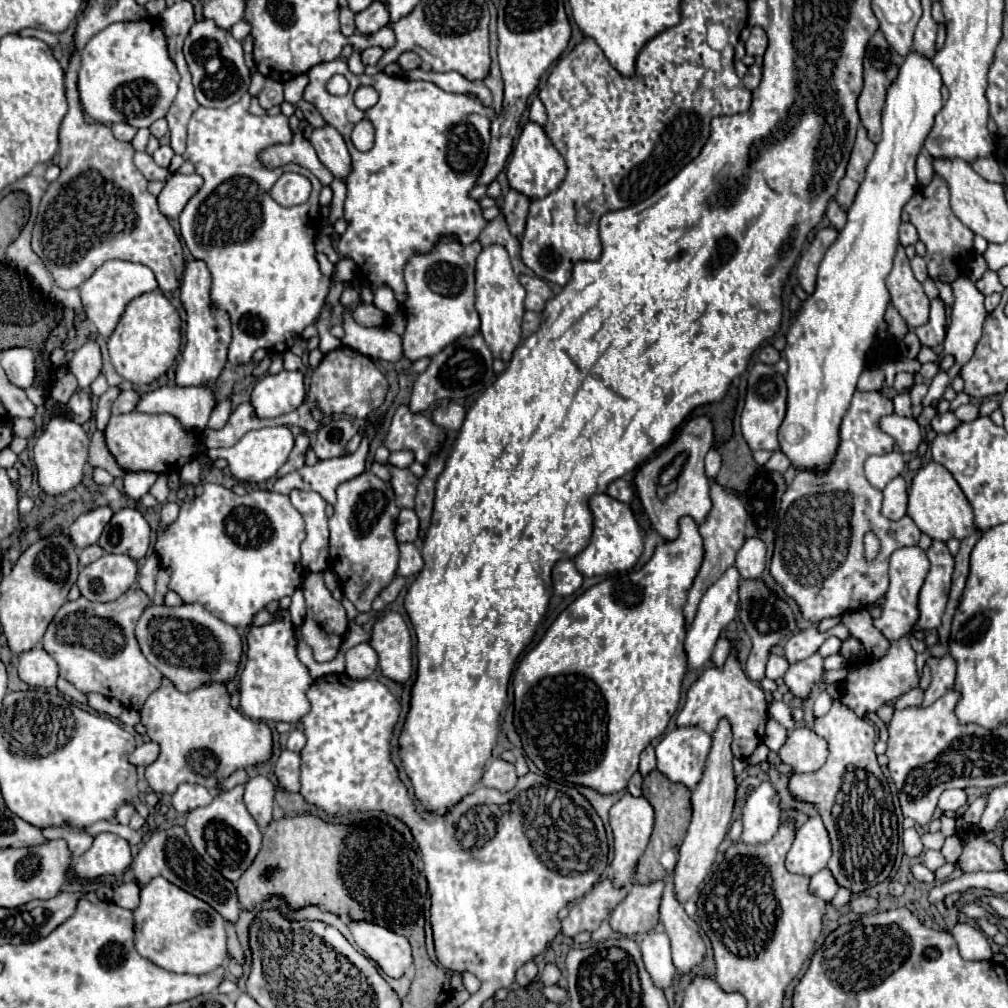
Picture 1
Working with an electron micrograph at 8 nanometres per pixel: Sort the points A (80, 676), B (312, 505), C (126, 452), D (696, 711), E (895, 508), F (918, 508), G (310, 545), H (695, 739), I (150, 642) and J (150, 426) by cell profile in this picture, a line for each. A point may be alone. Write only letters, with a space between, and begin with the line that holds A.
A
B G
C J
D
E
F
H
I

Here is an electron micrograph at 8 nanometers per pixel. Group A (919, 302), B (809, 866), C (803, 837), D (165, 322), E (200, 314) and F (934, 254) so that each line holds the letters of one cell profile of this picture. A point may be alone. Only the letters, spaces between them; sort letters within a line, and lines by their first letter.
A
B C
D
E
F

